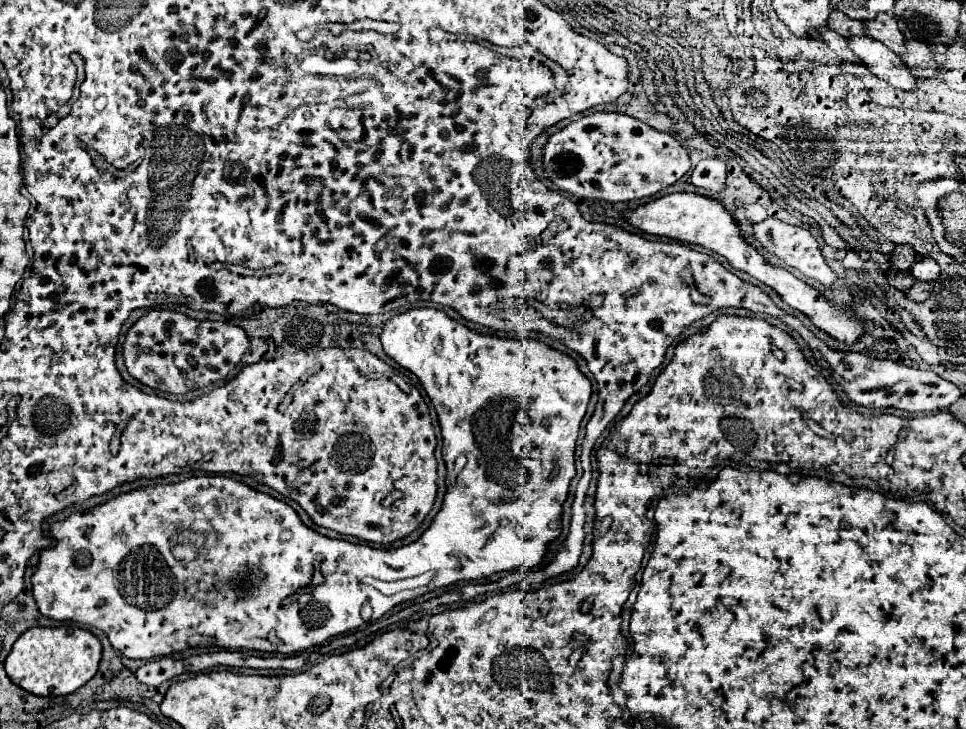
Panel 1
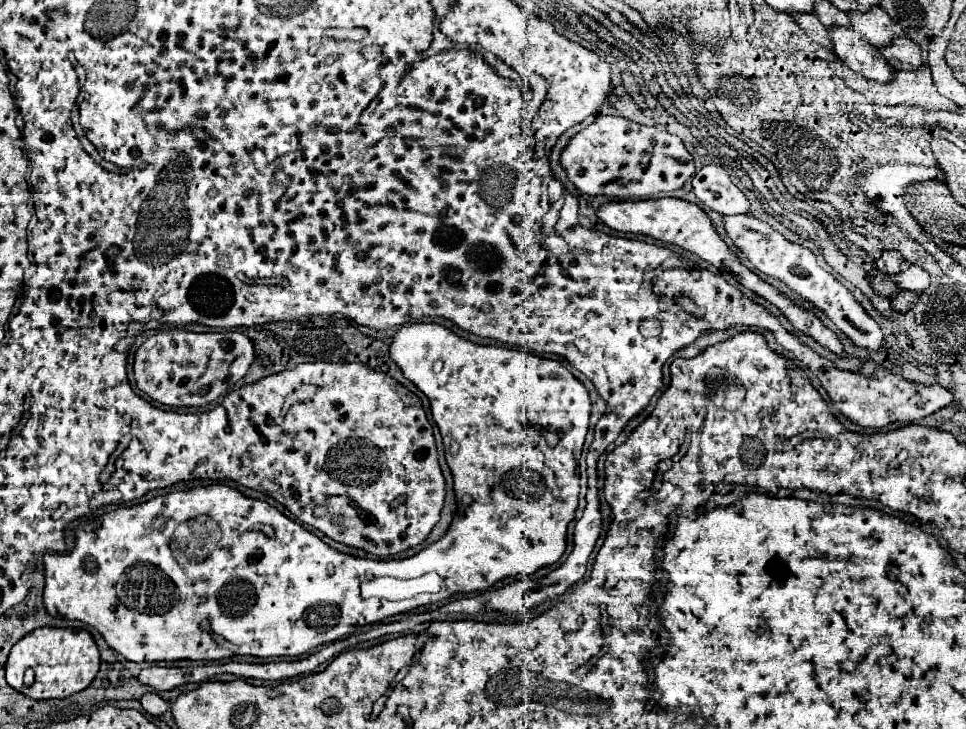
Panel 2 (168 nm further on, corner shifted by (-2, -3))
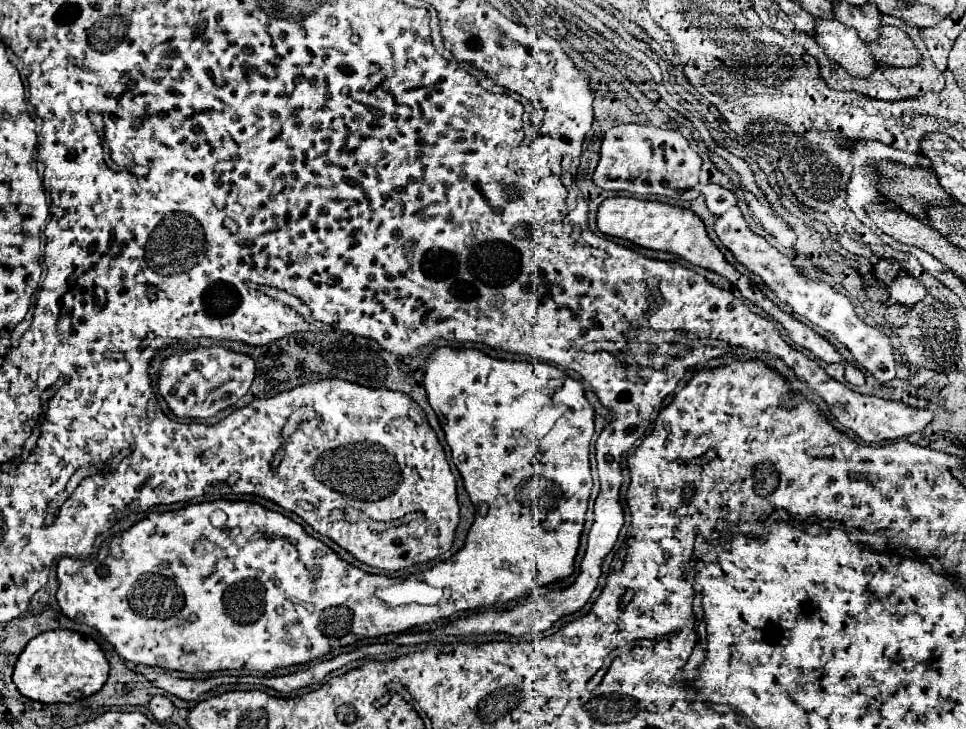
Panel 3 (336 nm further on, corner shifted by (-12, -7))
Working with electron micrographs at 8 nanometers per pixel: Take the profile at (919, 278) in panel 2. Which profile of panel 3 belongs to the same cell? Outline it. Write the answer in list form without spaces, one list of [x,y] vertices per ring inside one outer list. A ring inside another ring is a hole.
[[[898,274],[898,278],[888,286],[890,300],[902,304],[902,306],[914,306],[926,296],[924,286],[916,282],[916,278],[910,278],[908,274]]]

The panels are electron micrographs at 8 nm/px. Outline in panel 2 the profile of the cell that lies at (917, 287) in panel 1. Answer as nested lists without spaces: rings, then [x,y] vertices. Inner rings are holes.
[[[902,290],[898,296],[894,296],[894,298],[892,298],[892,308],[896,308],[898,312],[908,312],[910,308],[914,308],[914,306],[916,306],[918,298],[920,298],[920,296],[912,294],[910,290]]]

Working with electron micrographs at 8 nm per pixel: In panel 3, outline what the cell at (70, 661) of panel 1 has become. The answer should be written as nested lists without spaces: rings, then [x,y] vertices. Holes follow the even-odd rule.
[[[48,630],[28,642],[18,656],[12,678],[20,694],[30,700],[42,704],[72,702],[72,692],[86,698],[104,686],[108,678],[108,660],[92,638],[72,630]]]

